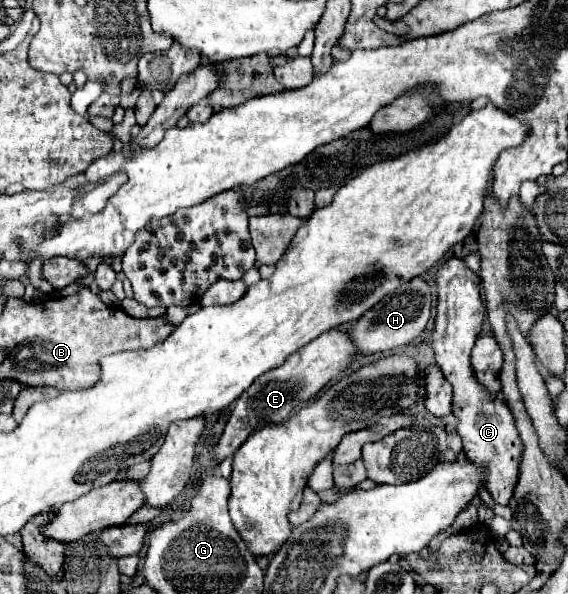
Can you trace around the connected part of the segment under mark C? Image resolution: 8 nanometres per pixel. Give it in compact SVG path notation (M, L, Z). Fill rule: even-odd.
M448 259L436 275L438 305L436 323L432 331L434 359L448 383L454 389L454 415L458 419L458 435L464 443L464 453L488 469L486 489L494 503L508 505L518 483L518 463L522 459L522 441L514 427L514 417L500 397L490 395L476 379L470 367L470 353L476 335L482 331L484 303L480 299L480 277L472 273L462 259Z

